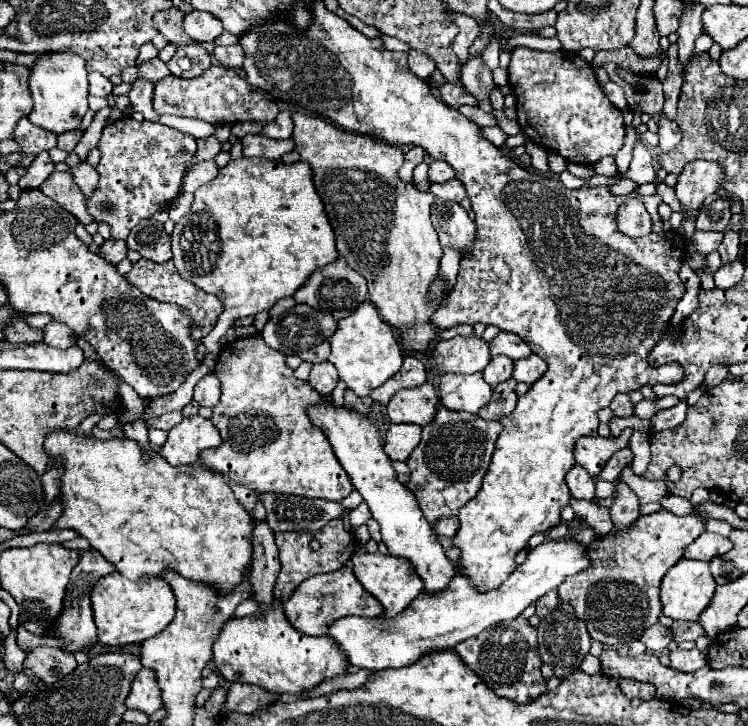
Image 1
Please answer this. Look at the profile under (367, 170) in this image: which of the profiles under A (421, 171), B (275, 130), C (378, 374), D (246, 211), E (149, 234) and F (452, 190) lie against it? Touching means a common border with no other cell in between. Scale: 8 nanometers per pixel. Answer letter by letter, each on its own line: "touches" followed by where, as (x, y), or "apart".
A: touches (418, 185)
B: touches (293, 125)
C: touches (380, 313)
D: touches (319, 198)
E: apart
F: touches (431, 192)

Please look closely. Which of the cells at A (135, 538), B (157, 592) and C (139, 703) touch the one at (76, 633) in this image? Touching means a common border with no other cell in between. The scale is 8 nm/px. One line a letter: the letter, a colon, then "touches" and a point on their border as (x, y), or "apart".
A: touches (105, 557)
B: touches (91, 604)
C: apart

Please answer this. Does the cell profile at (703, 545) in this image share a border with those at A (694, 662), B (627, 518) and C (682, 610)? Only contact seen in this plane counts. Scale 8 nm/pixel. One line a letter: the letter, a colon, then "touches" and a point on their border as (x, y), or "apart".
A: apart
B: apart
C: touches (695, 559)

